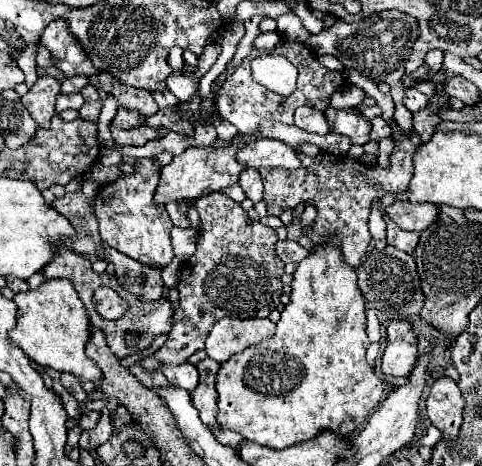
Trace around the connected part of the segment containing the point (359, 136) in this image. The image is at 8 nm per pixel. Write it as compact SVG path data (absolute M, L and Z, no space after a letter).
M327 108L325 116L327 116L327 122L331 124L333 132L349 136L353 140L353 144L365 144L371 140L369 138L371 122L361 114L359 108L347 108L347 110Z

